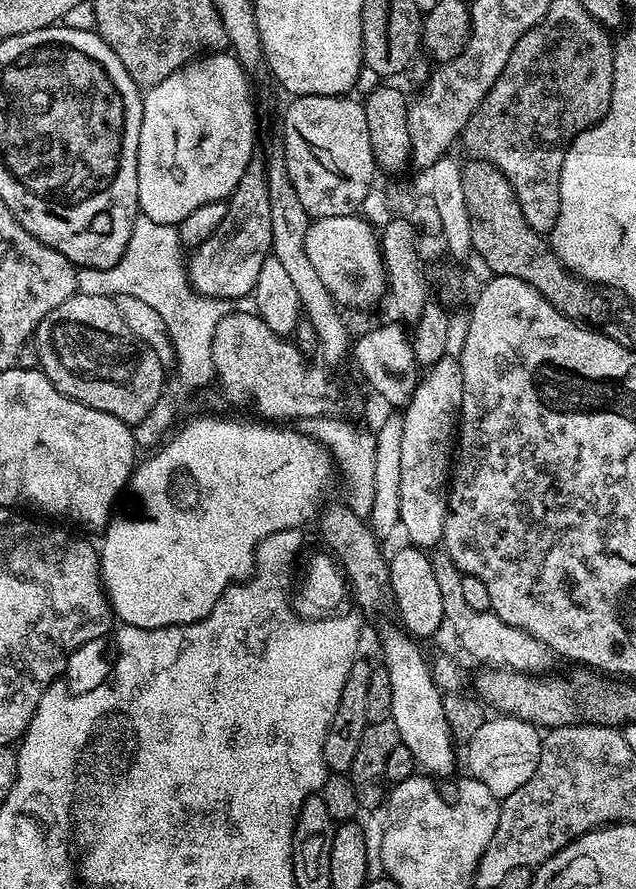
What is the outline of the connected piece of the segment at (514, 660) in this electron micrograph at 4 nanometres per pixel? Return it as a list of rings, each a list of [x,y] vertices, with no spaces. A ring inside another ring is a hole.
[[[443,550],[431,553],[430,559],[434,566],[434,578],[438,581],[438,591],[442,593],[442,610],[447,627],[452,627],[458,643],[464,647],[468,656],[477,660],[477,665],[491,666],[493,668],[506,668],[510,672],[523,672],[525,674],[544,674],[554,661],[553,653],[538,638],[523,632],[521,628],[511,628],[495,612],[478,612],[470,610],[462,598],[460,585],[461,572],[452,564],[452,559]]]

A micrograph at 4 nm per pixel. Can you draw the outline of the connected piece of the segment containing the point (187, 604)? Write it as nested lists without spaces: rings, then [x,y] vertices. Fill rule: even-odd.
[[[200,416],[197,420],[190,421],[189,424],[182,426],[180,424],[149,455],[153,455],[149,460],[141,459],[137,463],[132,477],[128,479],[128,487],[122,503],[113,511],[112,519],[108,521],[108,527],[103,529],[104,541],[99,541],[98,544],[102,591],[108,601],[108,607],[112,610],[113,617],[120,624],[129,624],[139,628],[165,628],[179,624],[193,624],[206,618],[206,614],[210,614],[210,610],[227,588],[231,588],[237,582],[247,580],[252,575],[256,547],[267,536],[278,530],[300,528],[312,515],[312,519],[317,515],[318,509],[325,503],[324,495],[327,494],[328,487],[332,484],[332,476],[334,480],[332,453],[327,452],[317,440],[311,440],[306,433],[295,427],[277,426],[272,422],[259,423],[255,424],[252,420],[231,420],[228,416]]]

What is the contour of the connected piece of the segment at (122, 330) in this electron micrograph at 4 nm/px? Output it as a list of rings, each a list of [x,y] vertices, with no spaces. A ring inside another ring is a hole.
[[[72,296],[62,302],[58,310],[50,310],[50,314],[42,318],[42,322],[36,327],[34,339],[38,346],[39,369],[61,394],[94,410],[114,414],[114,418],[126,425],[133,426],[150,414],[159,396],[165,392],[164,361],[158,358],[158,354],[154,354],[154,350],[150,350],[150,346],[146,346],[146,342],[136,337],[134,330],[130,330],[126,322],[122,322],[122,314],[118,314],[118,306],[113,297]]]

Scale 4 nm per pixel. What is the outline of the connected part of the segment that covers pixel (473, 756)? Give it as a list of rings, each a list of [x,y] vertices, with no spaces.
[[[496,714],[486,718],[482,726],[478,726],[474,738],[470,738],[466,745],[468,751],[468,768],[471,779],[482,782],[490,794],[503,798],[514,794],[518,786],[530,782],[530,774],[540,761],[540,741],[542,732],[537,725],[528,724],[519,720],[517,716],[507,714]]]

